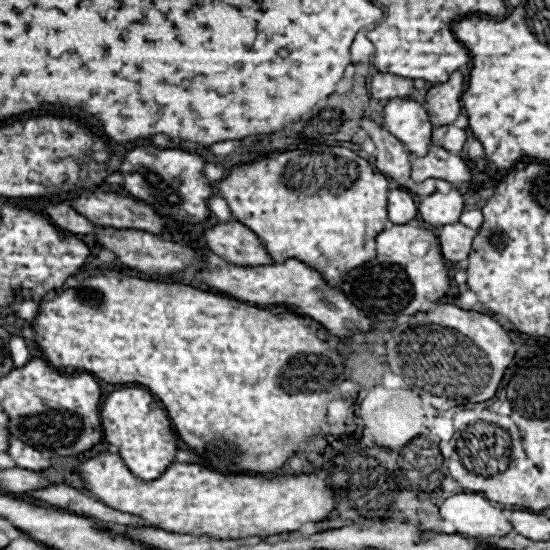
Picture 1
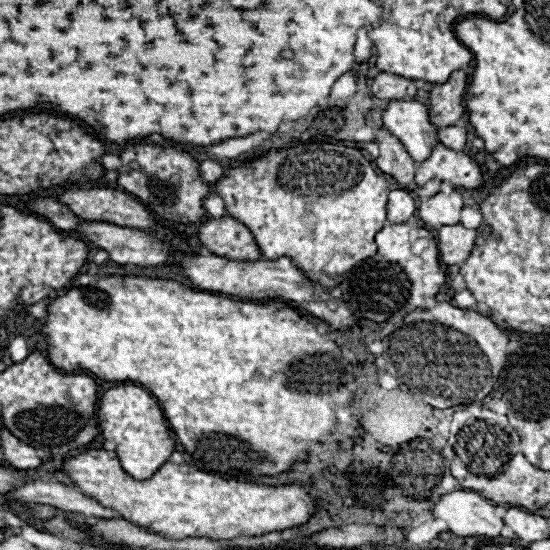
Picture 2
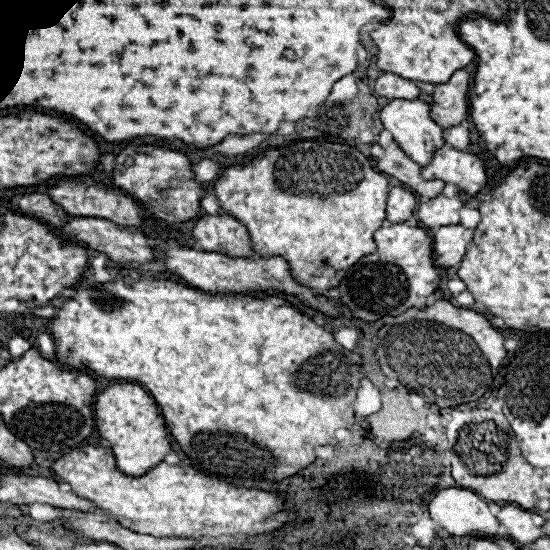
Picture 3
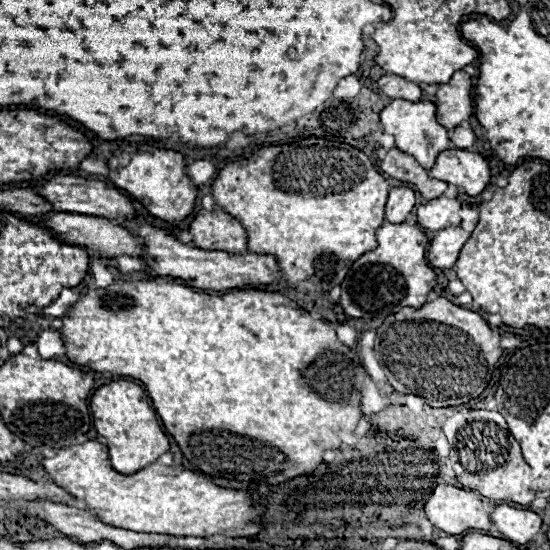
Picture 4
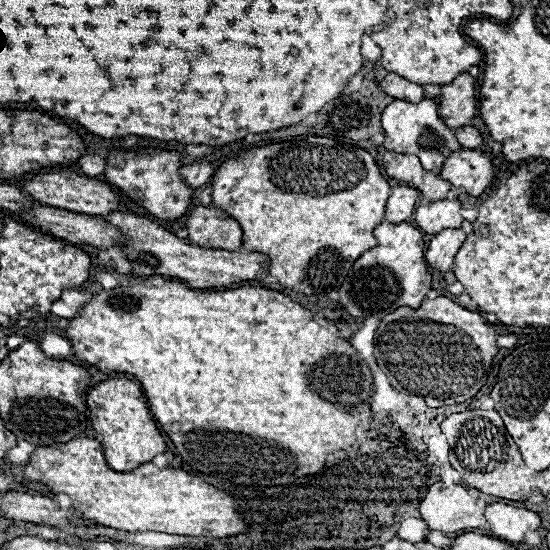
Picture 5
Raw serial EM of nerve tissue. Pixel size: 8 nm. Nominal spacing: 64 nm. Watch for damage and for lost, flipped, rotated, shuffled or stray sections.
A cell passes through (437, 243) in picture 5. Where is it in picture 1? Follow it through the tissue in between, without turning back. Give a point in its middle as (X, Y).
(456, 240)

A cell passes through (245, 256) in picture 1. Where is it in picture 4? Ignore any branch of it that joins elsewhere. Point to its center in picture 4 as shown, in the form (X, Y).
(217, 230)

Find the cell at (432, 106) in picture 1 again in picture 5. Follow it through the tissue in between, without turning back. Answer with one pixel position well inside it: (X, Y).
(458, 102)

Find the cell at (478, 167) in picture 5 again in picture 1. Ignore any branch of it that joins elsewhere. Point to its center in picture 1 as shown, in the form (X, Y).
(438, 164)

